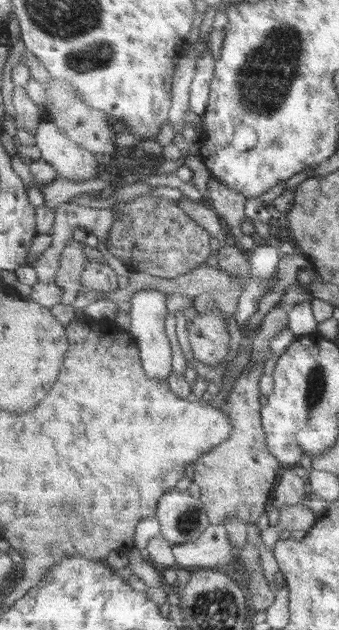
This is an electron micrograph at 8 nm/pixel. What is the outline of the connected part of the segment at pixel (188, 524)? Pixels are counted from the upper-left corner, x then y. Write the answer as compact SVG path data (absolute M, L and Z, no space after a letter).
M178 489L161 498L156 516L162 523L163 535L173 544L198 540L211 525L205 501Z

